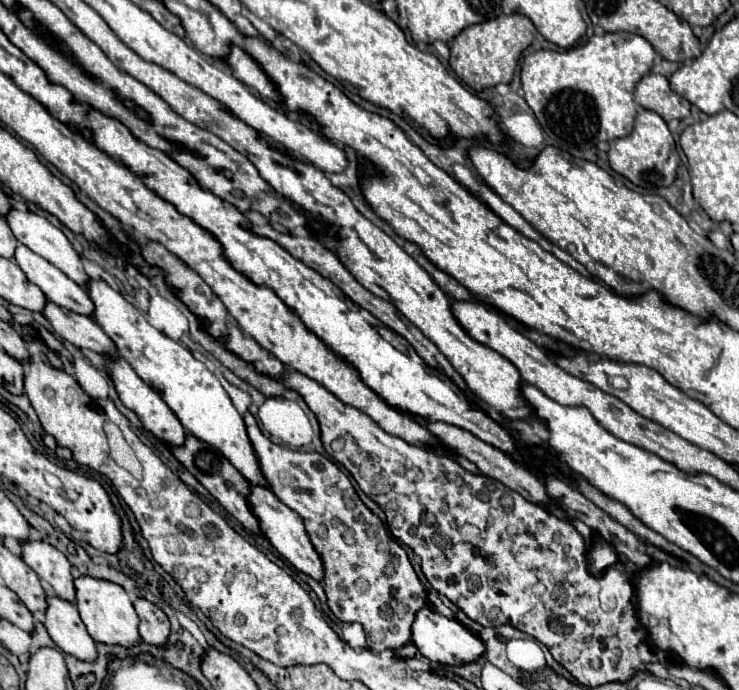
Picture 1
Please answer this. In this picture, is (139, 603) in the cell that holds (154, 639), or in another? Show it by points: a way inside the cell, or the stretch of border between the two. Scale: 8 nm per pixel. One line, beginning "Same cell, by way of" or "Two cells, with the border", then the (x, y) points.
Same cell, by way of (153, 624)

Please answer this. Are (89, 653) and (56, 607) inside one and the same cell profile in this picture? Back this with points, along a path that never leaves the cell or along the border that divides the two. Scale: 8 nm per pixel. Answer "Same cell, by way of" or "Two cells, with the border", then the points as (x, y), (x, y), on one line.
Same cell, by way of (73, 630)

